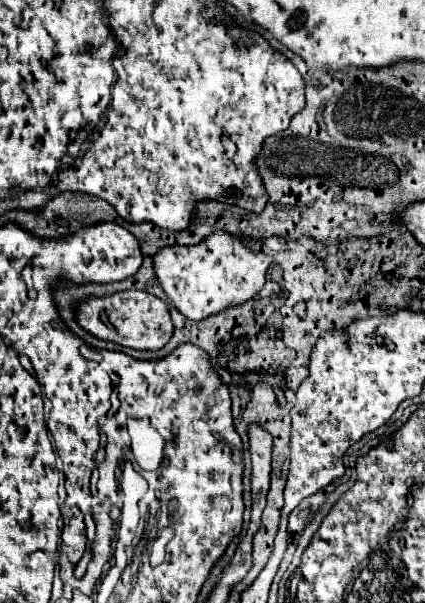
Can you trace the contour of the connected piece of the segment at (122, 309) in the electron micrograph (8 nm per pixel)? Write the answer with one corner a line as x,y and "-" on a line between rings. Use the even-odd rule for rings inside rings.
126,290
122,294
104,298
88,298
78,306
76,318
78,324
96,338
110,340
134,350
160,350
172,338
172,320
168,306
160,298
144,290

